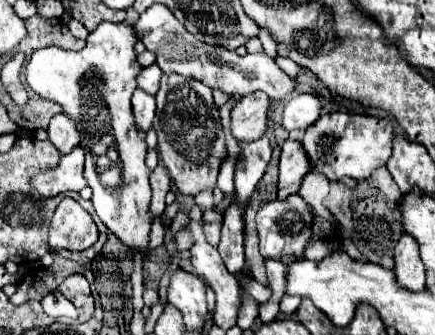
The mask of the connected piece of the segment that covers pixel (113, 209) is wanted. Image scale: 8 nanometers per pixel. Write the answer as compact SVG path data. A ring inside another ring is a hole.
M104 22L98 24L94 32L88 34L86 46L78 52L64 50L58 46L40 48L32 54L30 62L26 64L26 82L28 86L40 94L46 100L58 102L68 116L72 116L80 128L80 146L86 150L86 166L84 166L84 178L88 186L94 190L92 204L96 208L98 218L106 224L106 228L128 248L138 252L148 252L148 236L150 236L150 168L146 166L146 134L136 126L132 116L130 98L136 90L136 76L142 70L142 66L136 62L136 50L134 44L138 42L134 28L124 22ZM116 168L116 182L104 180L104 174Z

